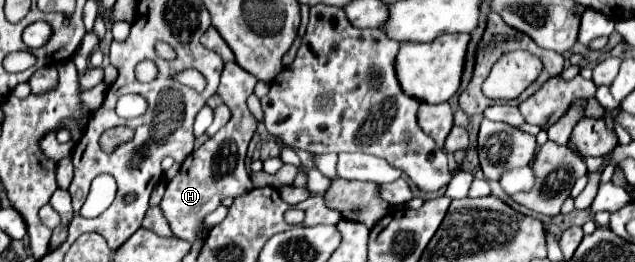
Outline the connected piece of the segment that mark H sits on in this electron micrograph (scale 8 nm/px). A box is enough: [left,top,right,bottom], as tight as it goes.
[161,62,257,244]

